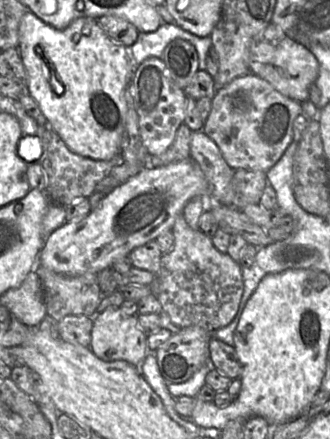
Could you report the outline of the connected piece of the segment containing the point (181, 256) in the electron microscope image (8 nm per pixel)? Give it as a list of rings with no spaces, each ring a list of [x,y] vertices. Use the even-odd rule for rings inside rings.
[[[183,214],[179,215],[171,229],[174,235],[172,250],[161,257],[158,300],[162,310],[169,316],[171,322],[179,328],[199,326],[210,332],[215,332],[229,324],[237,313],[243,293],[241,267],[227,253],[218,251],[211,237],[200,230],[191,228]]]

